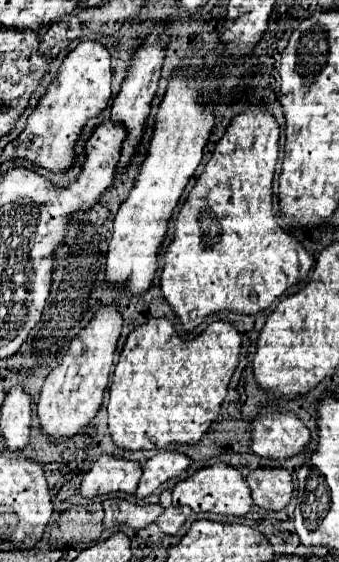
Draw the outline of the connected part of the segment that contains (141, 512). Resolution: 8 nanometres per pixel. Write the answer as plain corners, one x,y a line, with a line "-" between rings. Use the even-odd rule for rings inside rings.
110,497
104,503
104,525
106,527
114,527
118,523
128,523
134,529
142,529
148,523
156,521
156,517
160,515
160,511
164,511
164,507
160,503
146,503
146,505
138,505
138,503
130,503
124,499
116,499

